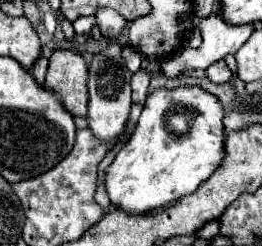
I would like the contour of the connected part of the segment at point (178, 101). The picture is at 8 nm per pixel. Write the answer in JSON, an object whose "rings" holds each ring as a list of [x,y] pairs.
{"rings":[[[180,85],[176,89],[154,89],[148,95],[144,111],[136,123],[136,129],[128,143],[120,149],[114,163],[106,171],[106,189],[112,205],[126,213],[146,213],[164,207],[184,195],[190,195],[206,181],[226,157],[226,137],[224,137],[224,109],[218,97],[200,89],[198,85]]]}

